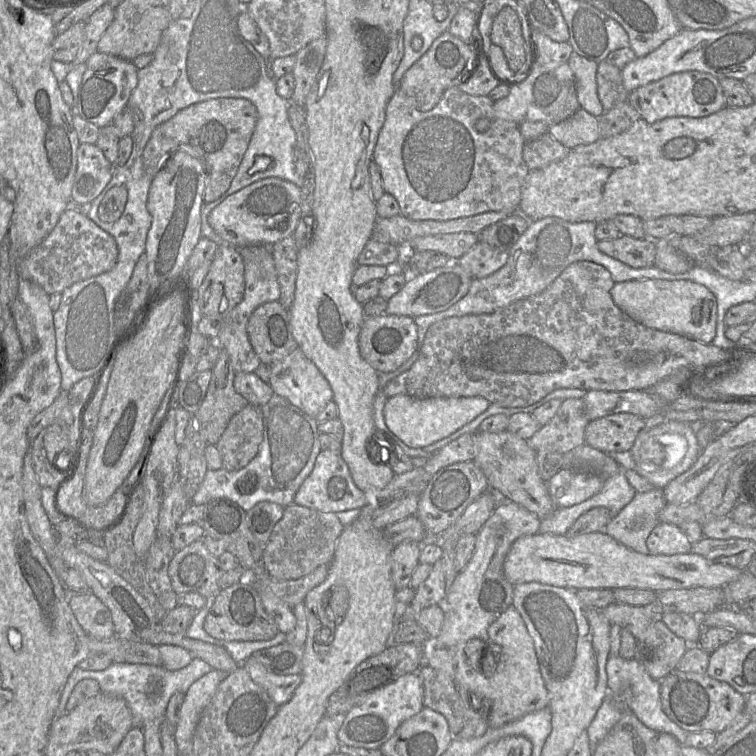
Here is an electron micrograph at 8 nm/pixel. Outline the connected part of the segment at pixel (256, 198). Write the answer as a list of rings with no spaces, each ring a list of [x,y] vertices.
[[[279,177],[264,178],[224,199],[212,210],[208,222],[227,244],[237,248],[273,245],[299,230],[302,203],[302,190],[294,183]]]

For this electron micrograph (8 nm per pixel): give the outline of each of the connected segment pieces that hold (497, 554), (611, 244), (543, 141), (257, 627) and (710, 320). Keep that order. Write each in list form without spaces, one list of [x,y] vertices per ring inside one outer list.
[[[504,500],[503,502],[497,504],[497,506],[493,510],[489,519],[484,523],[484,525],[481,527],[481,529],[476,533],[476,546],[475,546],[475,550],[474,550],[474,553],[473,553],[471,559],[469,560],[469,562],[467,563],[465,568],[463,570],[461,570],[460,572],[458,572],[458,574],[456,575],[455,580],[454,580],[446,598],[443,598],[438,603],[438,605],[441,606],[441,608],[445,612],[445,619],[444,619],[444,623],[442,625],[442,629],[441,629],[439,636],[435,638],[436,639],[436,648],[455,649],[459,644],[468,644],[469,642],[471,642],[471,643],[476,642],[476,643],[478,643],[478,645],[476,646],[475,650],[477,650],[479,655],[483,657],[480,660],[480,662],[484,663],[486,661],[486,659],[492,659],[492,661],[493,661],[491,652],[489,652],[486,648],[481,648],[480,650],[478,650],[478,647],[480,646],[480,644],[482,642],[489,644],[489,637],[488,637],[489,626],[495,620],[497,620],[503,612],[505,612],[510,606],[513,605],[514,585],[512,583],[510,583],[505,577],[504,570],[503,570],[505,558],[515,540],[517,540],[521,536],[533,535],[533,534],[538,533],[539,529],[540,529],[540,525],[541,525],[541,519],[537,515],[528,511],[526,508],[524,508],[523,506],[521,506],[515,502]]]
[[[620,235],[612,240],[598,241],[597,247],[602,253],[632,268],[654,266],[656,241],[652,239]]]
[[[545,133],[534,140],[526,141],[522,155],[529,170],[536,170],[565,158],[569,152],[569,148]]]
[[[236,583],[221,589],[212,600],[204,629],[213,638],[224,641],[268,641],[279,632],[274,618],[264,609],[259,593],[251,583]]]
[[[641,279],[615,283],[611,289],[614,303],[630,318],[652,329],[682,335],[711,344],[716,334],[717,300],[704,285],[688,280]]]

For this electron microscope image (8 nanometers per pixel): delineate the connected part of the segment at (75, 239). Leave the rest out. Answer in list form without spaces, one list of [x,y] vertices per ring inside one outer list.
[[[67,208],[48,236],[17,265],[17,273],[20,278],[36,283],[48,294],[62,293],[76,282],[111,270],[116,265],[117,258],[115,239],[78,210]]]

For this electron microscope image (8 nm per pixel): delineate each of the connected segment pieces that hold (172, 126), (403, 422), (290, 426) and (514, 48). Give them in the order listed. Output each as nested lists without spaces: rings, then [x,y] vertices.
[[[216,98],[190,105],[153,130],[142,153],[143,168],[146,174],[153,178],[174,151],[192,150],[191,154],[204,160],[207,165],[204,203],[213,202],[230,187],[257,120],[257,108],[245,98]]]
[[[399,394],[387,398],[383,415],[389,430],[403,443],[411,448],[423,448],[454,433],[489,405],[490,402],[481,396],[415,398]]]
[[[274,393],[260,409],[263,416],[263,440],[257,455],[244,468],[237,471],[228,471],[224,468],[215,471],[208,470],[203,482],[191,499],[192,504],[205,505],[214,499],[224,498],[237,503],[245,511],[248,511],[262,501],[273,502],[284,508],[294,503],[296,492],[311,474],[316,458],[321,451],[318,422],[286,398]]]
[[[511,7],[502,8],[495,16],[490,40],[502,48],[509,68],[513,72],[518,72],[526,62],[526,46],[529,49],[522,34],[522,23]]]

